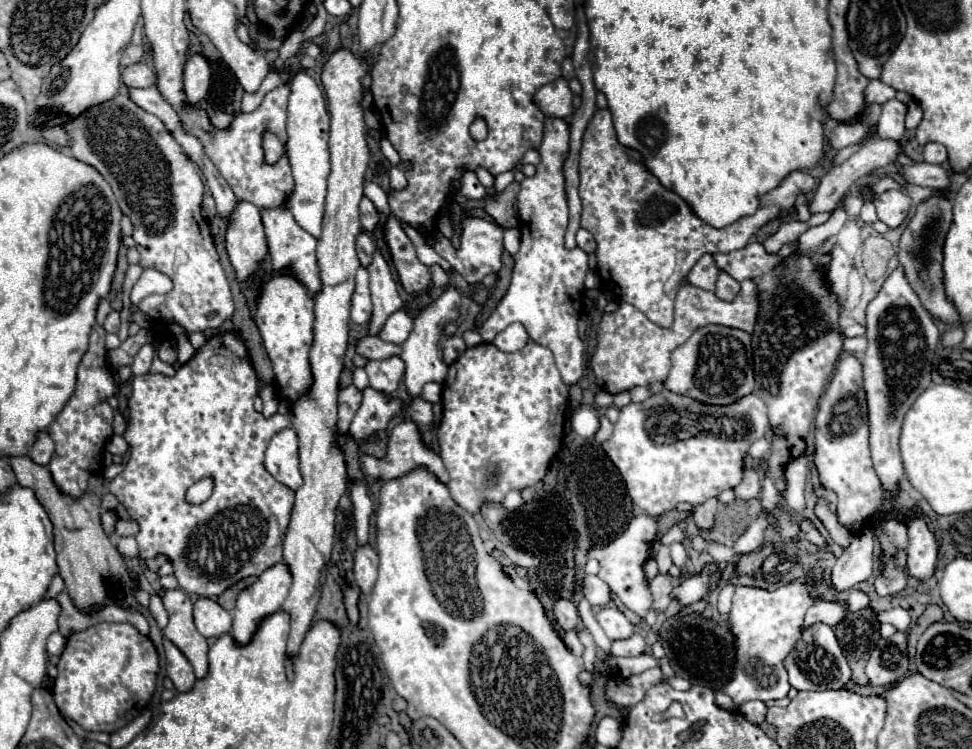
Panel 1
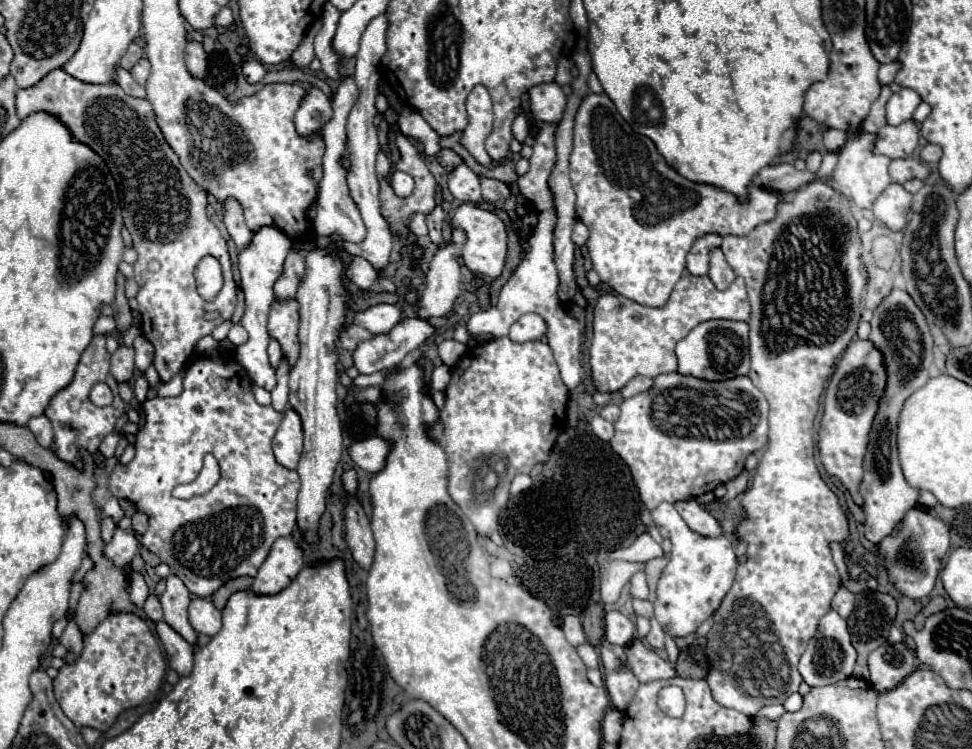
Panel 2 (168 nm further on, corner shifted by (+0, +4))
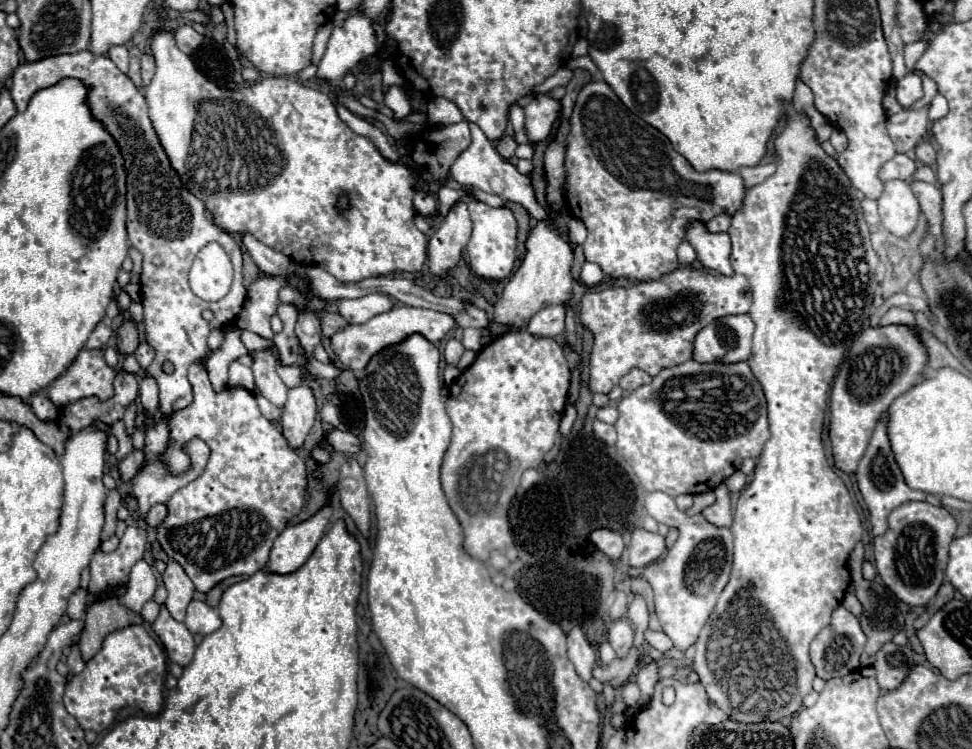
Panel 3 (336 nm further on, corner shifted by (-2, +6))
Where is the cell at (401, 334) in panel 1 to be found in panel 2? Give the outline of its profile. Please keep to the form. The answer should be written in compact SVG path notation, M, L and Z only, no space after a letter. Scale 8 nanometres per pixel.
M379 303L379 305L373 305L369 309L357 311L353 317L353 323L361 325L367 331L371 331L373 335L377 335L379 331L389 331L399 319L401 319L401 311L397 305Z

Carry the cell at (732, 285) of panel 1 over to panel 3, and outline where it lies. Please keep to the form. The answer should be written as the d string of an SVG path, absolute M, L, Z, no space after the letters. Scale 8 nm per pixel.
M695 221L687 229L687 241L695 247L697 259L701 261L701 265L721 275L733 275L733 269L729 263L731 243L727 233L709 233L703 223Z

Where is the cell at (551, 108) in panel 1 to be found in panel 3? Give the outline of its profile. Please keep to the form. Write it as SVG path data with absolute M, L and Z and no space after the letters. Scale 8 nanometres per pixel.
M539 95L525 107L525 129L531 143L549 137L553 123L559 119L559 101L551 95Z

